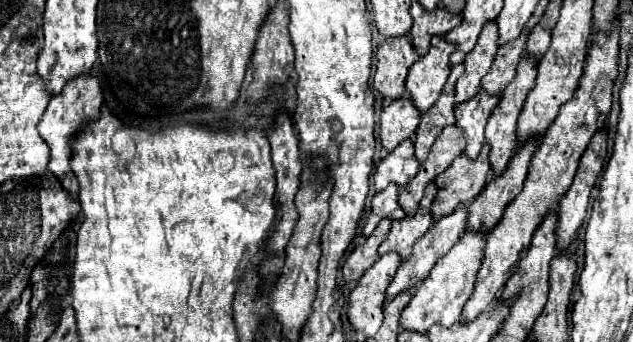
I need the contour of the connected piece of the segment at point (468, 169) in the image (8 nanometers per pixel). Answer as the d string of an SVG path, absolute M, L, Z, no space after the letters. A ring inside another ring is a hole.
M486 146L474 162L470 162L464 154L454 158L448 170L434 180L438 192L432 202L432 222L452 214L460 204L472 202L484 190L488 178L490 160L486 158Z

